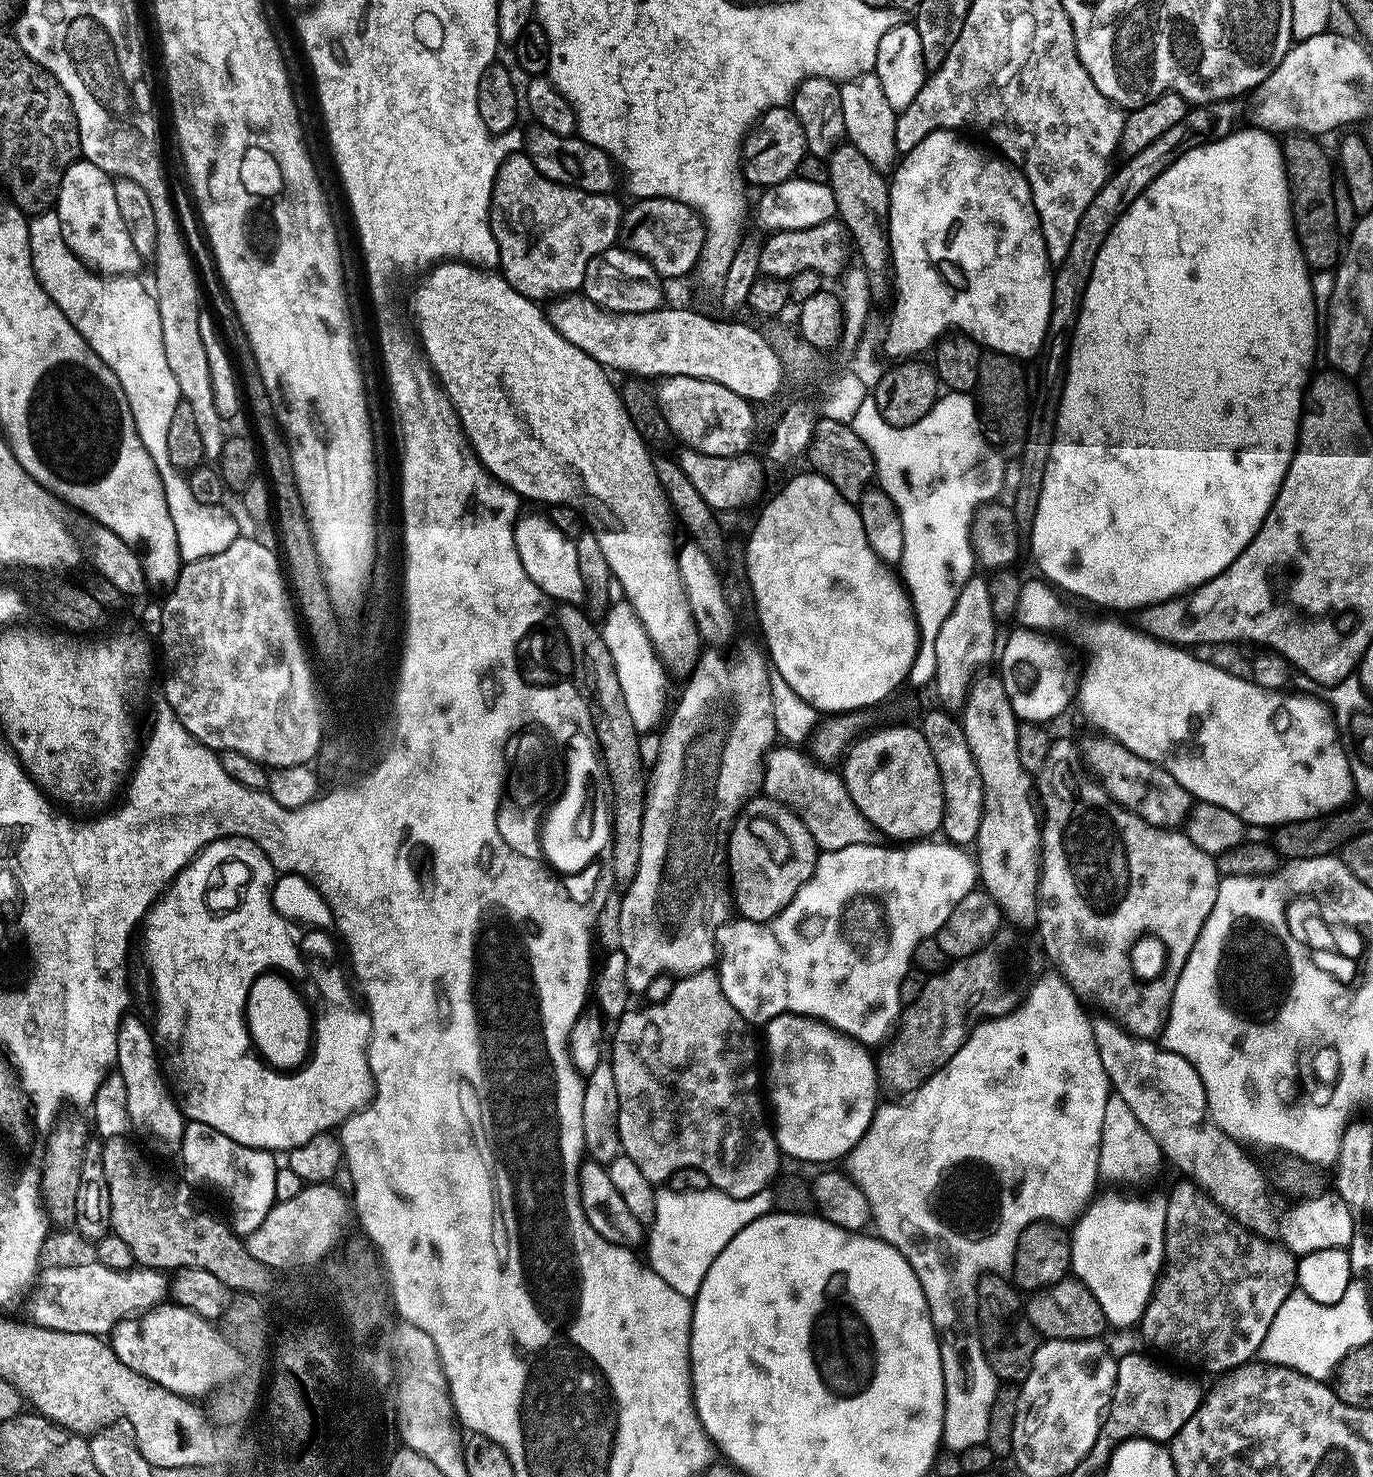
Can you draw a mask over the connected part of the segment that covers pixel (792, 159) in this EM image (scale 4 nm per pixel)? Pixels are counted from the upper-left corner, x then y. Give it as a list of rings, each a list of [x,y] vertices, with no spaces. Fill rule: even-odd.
[[[781,106],[779,108],[767,108],[760,114],[759,120],[754,125],[754,130],[749,131],[742,141],[742,175],[749,185],[760,184],[759,186],[778,185],[783,180],[789,180],[796,176],[798,162],[806,155],[804,148],[810,144],[809,137],[805,136],[804,128],[800,119],[791,107]]]

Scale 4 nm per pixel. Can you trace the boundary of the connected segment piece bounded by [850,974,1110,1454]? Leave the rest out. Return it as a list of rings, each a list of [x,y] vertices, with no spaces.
[[[1051,974],[1044,976],[1040,981],[1033,983],[1027,989],[1023,997],[1024,1005],[1013,1007],[1012,1013],[1008,1016],[998,1016],[995,1020],[982,1020],[973,1028],[972,1033],[966,1038],[964,1045],[939,1068],[936,1073],[920,1087],[917,1092],[911,1093],[909,1104],[884,1104],[881,1103],[875,1114],[872,1116],[870,1126],[866,1134],[856,1143],[856,1147],[850,1153],[852,1168],[850,1175],[856,1181],[856,1185],[866,1194],[870,1201],[870,1210],[874,1221],[875,1231],[879,1239],[892,1244],[899,1252],[907,1253],[908,1239],[919,1237],[920,1216],[930,1216],[936,1220],[936,1227],[942,1224],[946,1230],[960,1236],[962,1240],[976,1242],[970,1246],[960,1246],[960,1260],[956,1260],[956,1268],[952,1268],[952,1276],[944,1268],[940,1260],[924,1260],[922,1250],[911,1253],[912,1268],[916,1272],[918,1282],[926,1294],[928,1309],[932,1315],[932,1325],[936,1328],[936,1339],[940,1342],[940,1361],[944,1371],[944,1435],[942,1444],[945,1449],[949,1448],[953,1454],[959,1454],[967,1447],[978,1446],[985,1443],[988,1438],[988,1427],[990,1426],[990,1406],[994,1406],[998,1381],[994,1370],[990,1370],[990,1362],[986,1362],[986,1354],[982,1350],[980,1341],[980,1319],[976,1313],[976,1296],[978,1287],[976,1282],[980,1278],[980,1272],[987,1268],[1002,1268],[998,1270],[1011,1269],[1016,1252],[1016,1243],[1022,1234],[1022,1230],[1031,1224],[1041,1222],[1065,1222],[1071,1221],[1081,1211],[1081,1208],[1093,1195],[1092,1187],[1096,1184],[1096,1176],[1100,1172],[1100,1139],[1102,1138],[1102,1118],[1106,1114],[1106,1102],[1110,1095],[1110,1085],[1106,1070],[1103,1069],[1102,1059],[1099,1058],[1098,1048],[1095,1045],[1094,1034],[1092,1033],[1092,1020],[1084,1013],[1080,1005],[1081,997],[1074,989],[1065,982],[1063,976]]]

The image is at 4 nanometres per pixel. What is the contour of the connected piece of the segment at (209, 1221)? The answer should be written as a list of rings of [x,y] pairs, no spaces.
[[[124,1136],[104,1140],[101,1156],[106,1186],[109,1188],[110,1228],[118,1234],[118,1238],[122,1238],[122,1242],[126,1242],[126,1246],[130,1246],[130,1254],[137,1265],[159,1270],[210,1270],[214,1278],[218,1278],[230,1290],[236,1291],[237,1288],[241,1294],[247,1294],[254,1287],[252,1279],[244,1276],[244,1252],[248,1249],[247,1243],[237,1236],[225,1221],[223,1224],[222,1221],[215,1220],[210,1213],[199,1212],[192,1205],[193,1189],[187,1183],[179,1179],[163,1180],[148,1165],[147,1158]]]

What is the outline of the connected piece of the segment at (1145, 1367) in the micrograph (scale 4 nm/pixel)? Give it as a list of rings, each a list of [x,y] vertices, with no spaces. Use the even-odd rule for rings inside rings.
[[[1136,1352],[1129,1356],[1121,1355],[1116,1361],[1116,1385],[1112,1391],[1112,1402],[1106,1409],[1100,1433],[1092,1447],[1092,1460],[1100,1460],[1104,1452],[1111,1456],[1112,1449],[1124,1440],[1143,1438],[1157,1442],[1171,1441],[1199,1410],[1201,1399],[1202,1391],[1194,1381]]]

